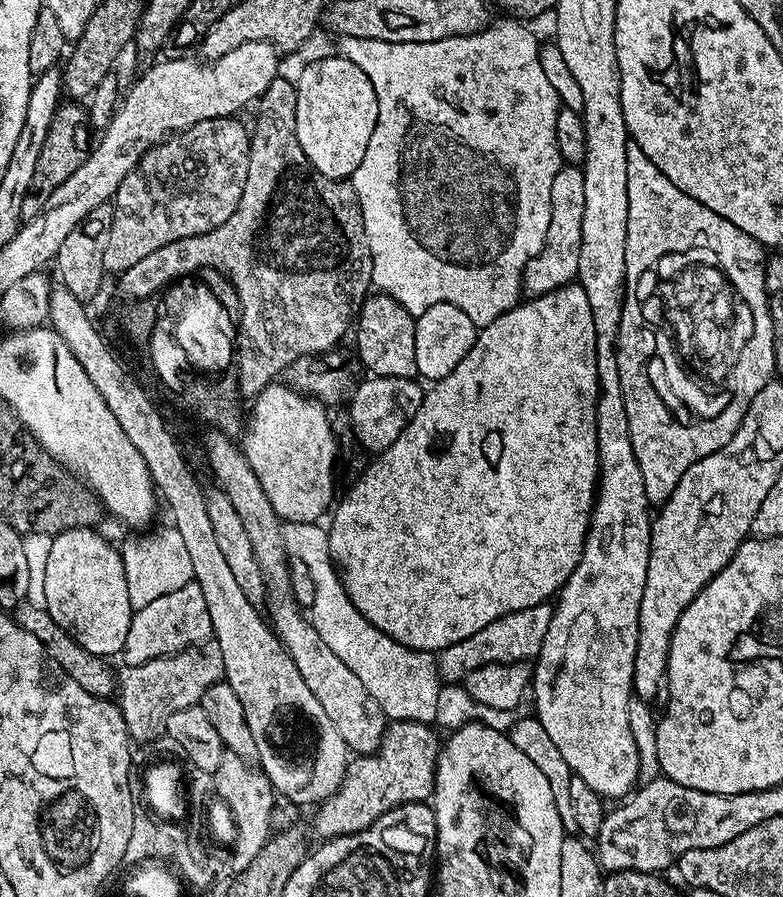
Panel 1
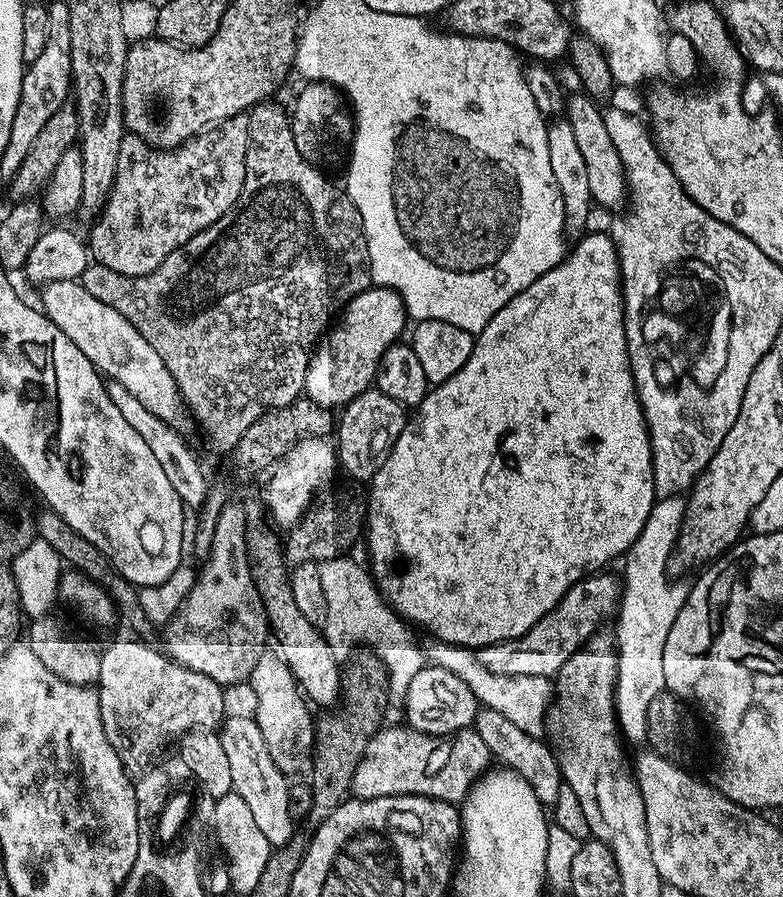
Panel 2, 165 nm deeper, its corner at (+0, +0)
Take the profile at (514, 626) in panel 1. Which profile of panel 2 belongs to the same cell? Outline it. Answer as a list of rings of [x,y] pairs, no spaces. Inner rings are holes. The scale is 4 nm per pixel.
[[[588,574],[579,580],[560,600],[560,604],[550,614],[546,614],[526,634],[513,640],[488,644],[476,652],[476,660],[486,666],[486,670],[494,670],[494,674],[514,674],[518,678],[524,676],[555,677],[557,672],[566,666],[566,662],[575,652],[588,643],[601,631],[600,623],[608,615],[617,611],[622,597],[622,588],[612,576],[604,574]]]

